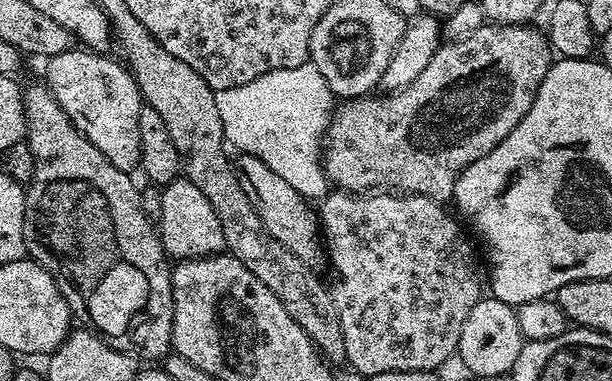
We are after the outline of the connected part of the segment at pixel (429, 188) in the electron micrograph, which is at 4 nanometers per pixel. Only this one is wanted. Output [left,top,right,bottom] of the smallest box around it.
[324,25,552,203]

